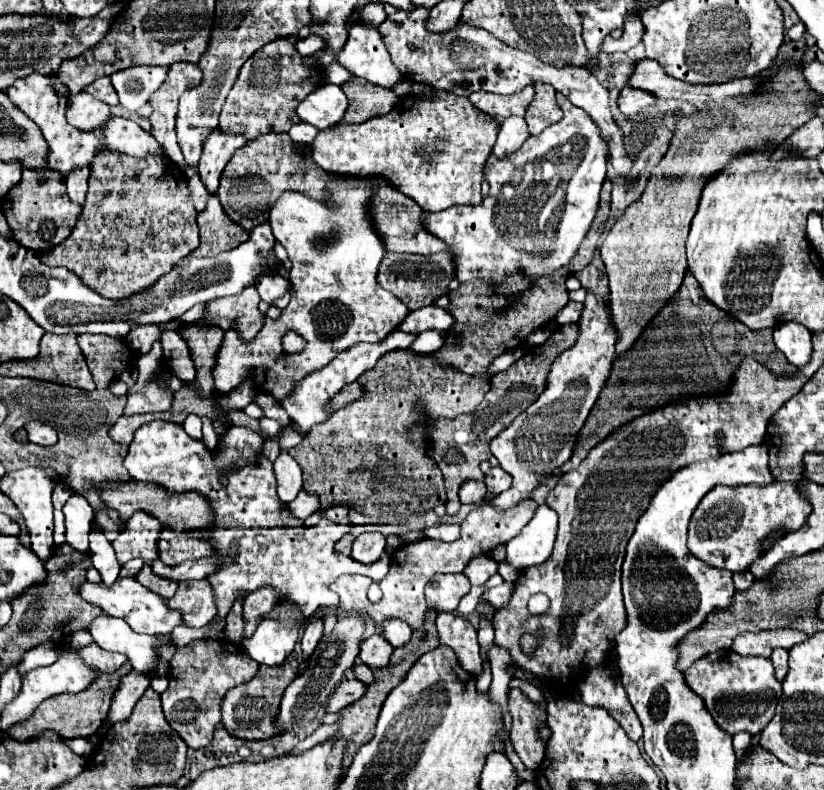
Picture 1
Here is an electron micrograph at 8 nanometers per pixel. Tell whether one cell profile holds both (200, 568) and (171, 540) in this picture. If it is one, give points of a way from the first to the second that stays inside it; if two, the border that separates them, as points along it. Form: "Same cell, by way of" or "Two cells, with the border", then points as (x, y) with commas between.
Two cells, with the border (158, 559), (160, 559), (164, 564), (167, 564), (168, 566), (178, 567), (178, 564), (187, 561), (196, 561), (205, 557), (215, 556), (216, 554)

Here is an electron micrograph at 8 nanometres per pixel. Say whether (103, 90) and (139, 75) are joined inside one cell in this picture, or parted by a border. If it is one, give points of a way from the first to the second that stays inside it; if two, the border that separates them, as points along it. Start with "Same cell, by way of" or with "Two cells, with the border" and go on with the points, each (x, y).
Two cells, with the border (111, 77), (111, 83), (112, 86), (114, 86), (115, 93), (117, 93), (118, 95), (119, 104)

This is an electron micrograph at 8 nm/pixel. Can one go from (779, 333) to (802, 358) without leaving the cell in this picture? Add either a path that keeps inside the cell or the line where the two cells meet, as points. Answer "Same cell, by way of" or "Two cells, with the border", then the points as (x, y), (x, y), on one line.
Same cell, by way of (800, 354)

